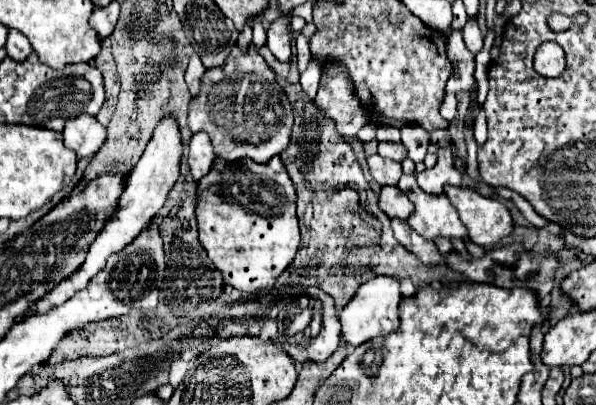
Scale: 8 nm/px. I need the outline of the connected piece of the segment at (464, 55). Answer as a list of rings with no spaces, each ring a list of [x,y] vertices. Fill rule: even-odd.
[[[453,32],[447,38],[447,58],[453,66],[453,72],[447,80],[447,92],[465,90],[471,94],[475,90],[475,78],[473,78],[475,56],[465,48],[461,32]]]

